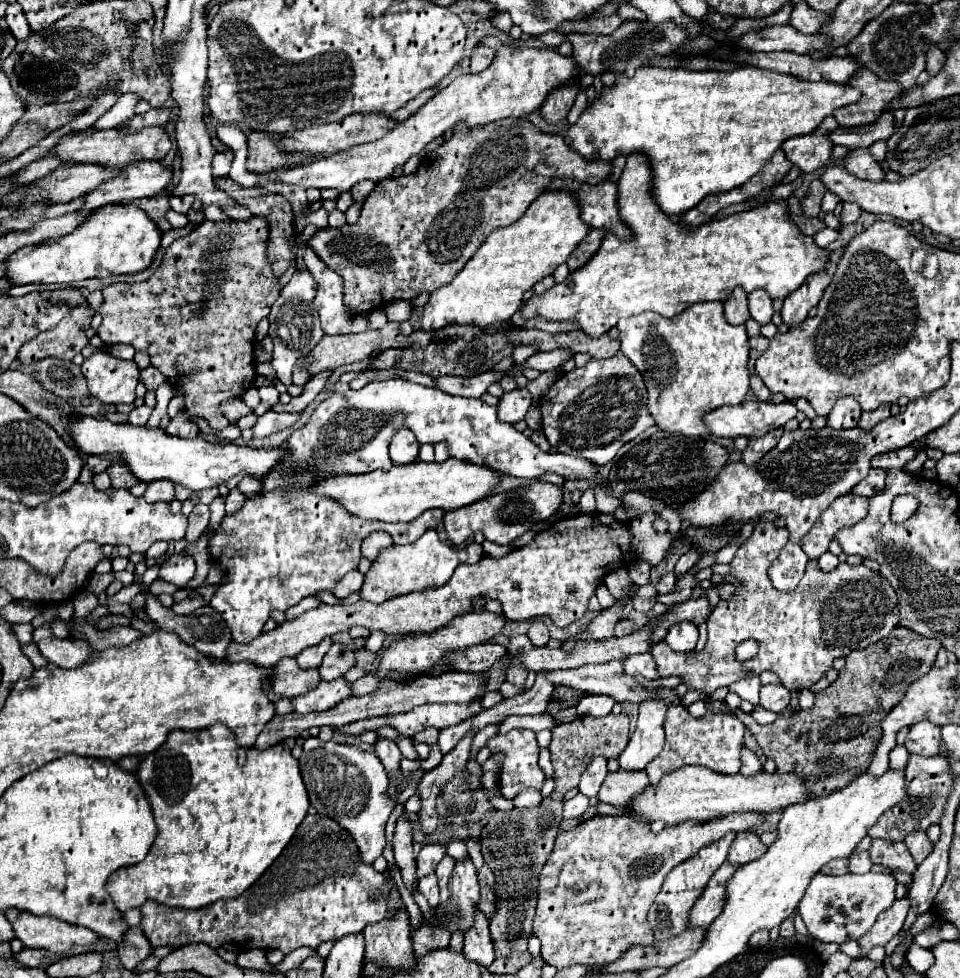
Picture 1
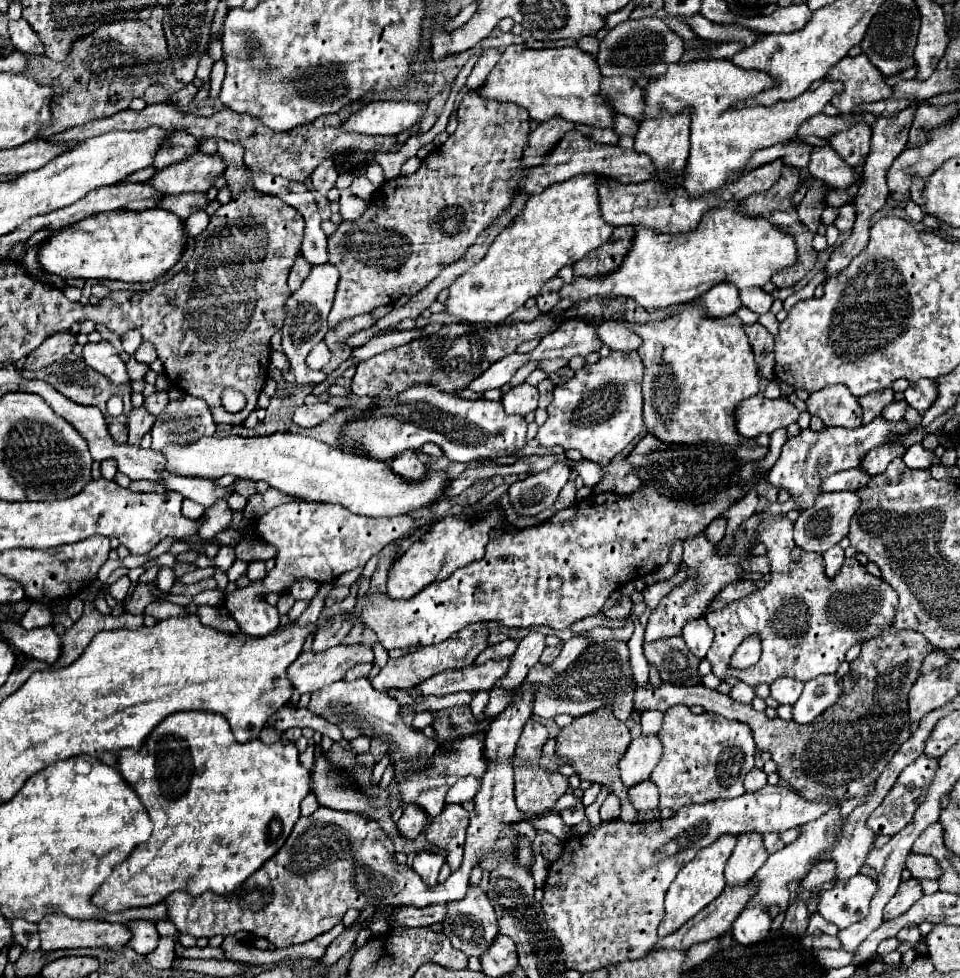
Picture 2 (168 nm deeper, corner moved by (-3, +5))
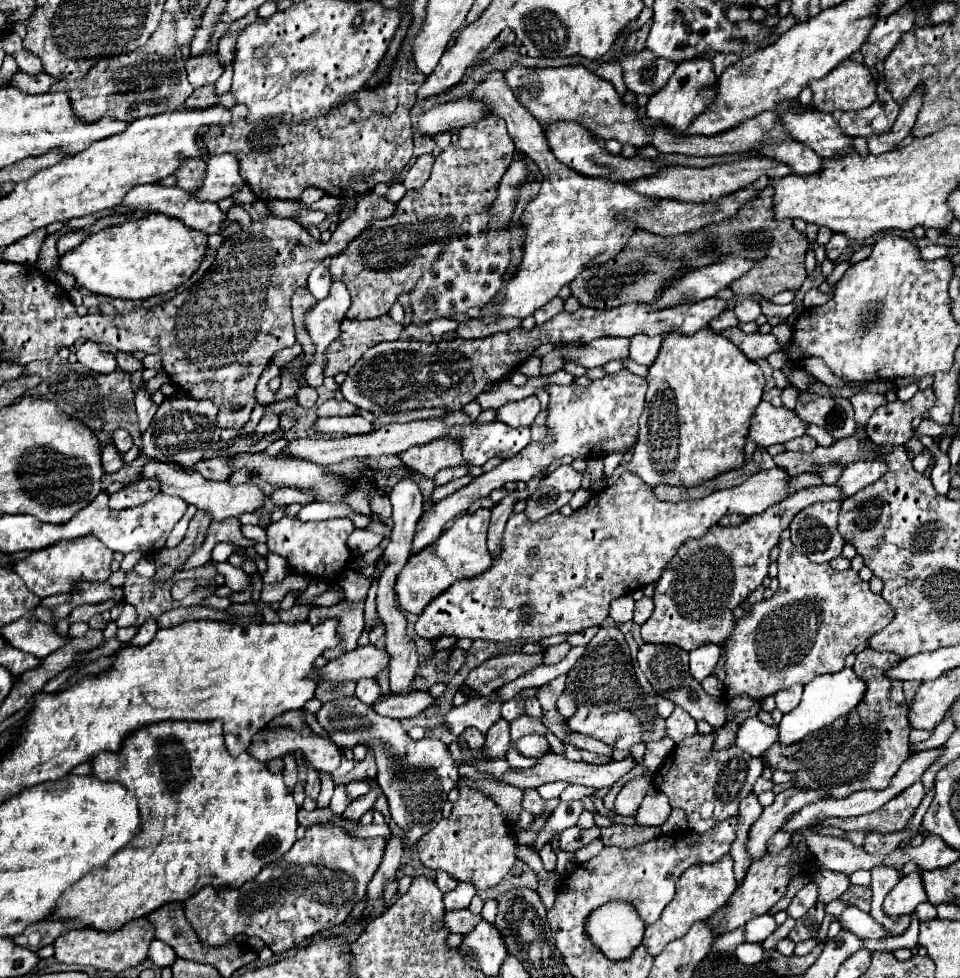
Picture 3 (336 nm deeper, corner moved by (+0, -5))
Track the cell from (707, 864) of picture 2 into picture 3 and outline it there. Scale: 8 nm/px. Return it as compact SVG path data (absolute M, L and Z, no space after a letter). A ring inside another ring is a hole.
M724 855L720 861L716 861L712 865L694 865L690 869L686 869L678 881L676 895L670 901L670 905L664 907L664 911L656 923L646 927L646 935L644 935L646 951L652 957L656 957L670 941L684 937L688 933L688 929L692 927L692 923L712 917L720 907L724 907L726 901L730 899L732 891L736 891L736 887L738 887L738 883L734 879L730 855Z

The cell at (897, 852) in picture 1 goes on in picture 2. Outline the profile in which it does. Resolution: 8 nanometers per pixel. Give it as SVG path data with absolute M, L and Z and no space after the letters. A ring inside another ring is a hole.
M907 855L905 867L911 871L911 875L915 879L937 879L941 875L941 869L937 865L937 861L929 855Z

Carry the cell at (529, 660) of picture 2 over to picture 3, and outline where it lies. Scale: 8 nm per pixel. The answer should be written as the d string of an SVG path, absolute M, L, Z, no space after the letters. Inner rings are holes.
M496 693L488 697L468 699L464 705L450 709L442 725L454 735L462 735L466 727L476 727L480 733L486 735L486 731L500 719L500 707L502 701Z

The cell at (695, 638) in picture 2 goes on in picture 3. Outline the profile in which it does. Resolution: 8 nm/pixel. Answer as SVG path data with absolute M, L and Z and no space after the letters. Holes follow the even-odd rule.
M702 645L690 653L690 673L696 681L704 681L708 675L712 675L714 667L720 659L720 647L718 645Z

